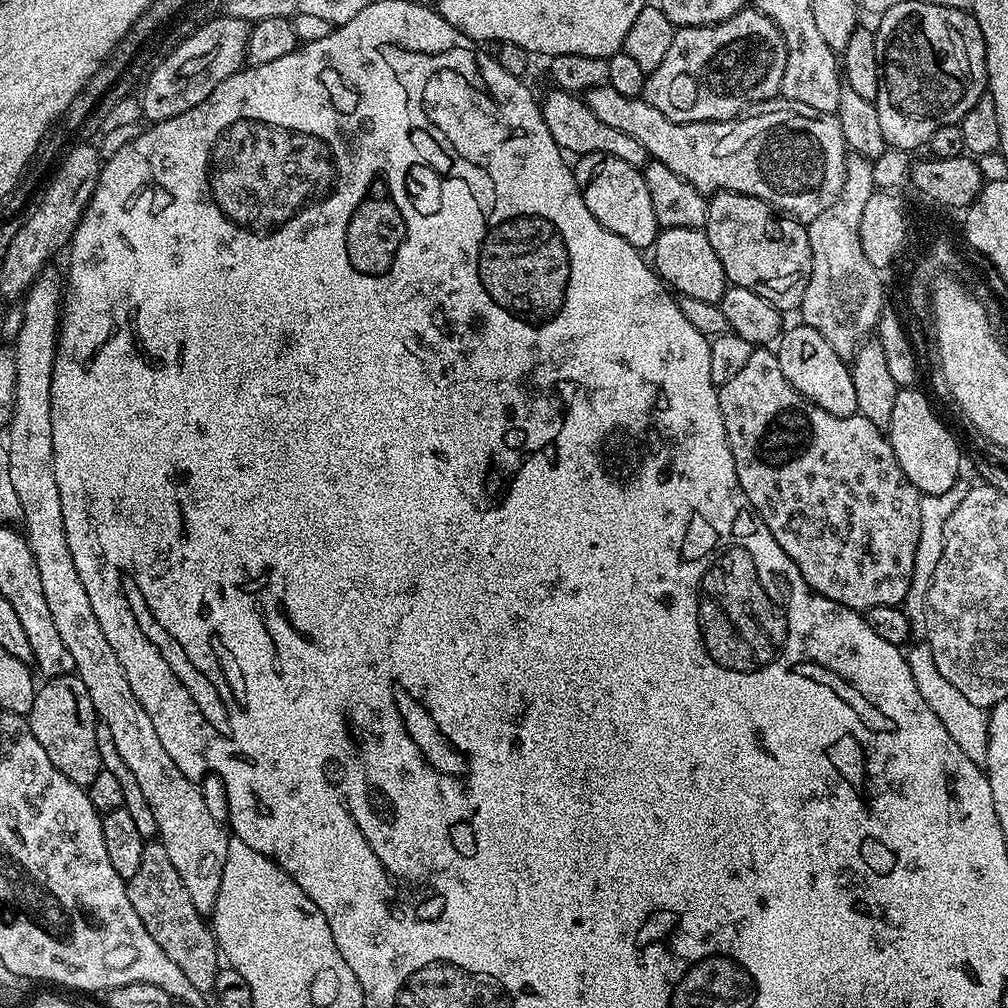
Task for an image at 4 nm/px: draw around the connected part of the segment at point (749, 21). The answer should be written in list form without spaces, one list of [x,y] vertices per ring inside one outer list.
[[[745,6],[717,24],[676,28],[658,70],[647,73],[644,81],[643,100],[662,110],[666,118],[674,122],[710,122],[711,120],[734,120],[745,111],[747,104],[763,105],[764,101],[780,96],[782,74],[786,72],[788,47],[782,38],[782,30],[774,26],[766,14],[757,8]]]

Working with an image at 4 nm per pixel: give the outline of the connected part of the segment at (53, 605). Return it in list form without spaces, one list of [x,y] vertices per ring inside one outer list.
[[[46,267],[23,297],[22,305],[25,313],[22,328],[14,343],[16,389],[12,421],[6,429],[8,435],[6,447],[10,458],[10,479],[14,491],[18,494],[18,502],[22,502],[22,530],[28,539],[30,550],[36,555],[38,575],[42,578],[42,594],[46,594],[46,606],[50,606],[54,627],[58,629],[66,650],[74,654],[75,675],[80,676],[82,682],[86,682],[86,690],[90,694],[90,702],[94,702],[97,717],[106,726],[110,726],[110,738],[114,738],[114,746],[118,746],[118,754],[122,754],[122,762],[130,766],[130,774],[134,774],[134,779],[142,789],[142,795],[146,798],[146,802],[150,802],[150,810],[154,810],[158,842],[166,846],[166,855],[170,857],[174,870],[178,870],[178,878],[182,878],[182,886],[186,886],[186,890],[190,893],[190,902],[194,902],[194,910],[198,910],[201,916],[208,918],[212,915],[214,904],[218,902],[218,886],[222,886],[222,866],[226,866],[229,833],[223,823],[220,825],[216,821],[211,806],[204,801],[204,796],[200,793],[201,785],[186,778],[186,774],[182,774],[182,770],[174,766],[174,758],[166,754],[166,749],[163,748],[158,734],[154,731],[154,722],[150,722],[150,714],[146,714],[146,710],[142,710],[142,702],[134,698],[134,690],[130,690],[130,682],[126,682],[122,662],[118,662],[118,654],[114,654],[114,646],[106,642],[106,634],[102,634],[102,626],[98,626],[98,618],[94,618],[94,606],[90,606],[90,597],[82,587],[82,578],[78,578],[74,557],[71,556],[70,546],[66,543],[66,526],[62,526],[62,498],[58,494],[58,478],[54,478],[54,434],[50,398],[50,382],[62,315],[62,276],[61,273],[59,276],[53,268]]]

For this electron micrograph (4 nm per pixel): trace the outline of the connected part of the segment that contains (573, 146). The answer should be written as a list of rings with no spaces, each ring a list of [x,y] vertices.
[[[553,87],[552,92],[542,96],[540,113],[546,122],[546,130],[554,138],[556,145],[565,153],[579,158],[586,154],[614,154],[614,158],[622,158],[622,162],[630,162],[630,166],[643,169],[650,157],[646,146],[642,146],[630,134],[622,134],[622,130],[614,130],[614,126],[606,126],[606,122],[594,118],[590,110],[584,105],[583,99],[575,92],[564,92],[561,88]]]

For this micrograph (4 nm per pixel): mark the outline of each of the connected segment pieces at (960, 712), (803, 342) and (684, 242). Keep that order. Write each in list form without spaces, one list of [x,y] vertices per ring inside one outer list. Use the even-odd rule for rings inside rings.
[[[916,642],[916,645],[914,644],[907,649],[906,655],[910,674],[914,674],[914,682],[918,686],[918,694],[926,698],[926,706],[930,706],[930,710],[938,714],[942,726],[950,730],[950,738],[954,738],[954,742],[962,746],[962,754],[966,754],[966,758],[970,758],[974,763],[983,765],[988,758],[988,712],[974,706],[974,702],[969,702],[966,694],[958,690],[958,686],[946,682],[946,678],[938,674],[938,666],[934,666],[934,654],[928,643]]]
[[[797,323],[797,328],[792,328],[781,335],[778,343],[775,345],[774,351],[778,358],[778,366],[782,366],[782,374],[786,374],[786,378],[790,382],[790,386],[794,386],[794,390],[798,390],[803,394],[811,404],[817,404],[822,410],[826,410],[835,416],[855,416],[857,415],[857,395],[854,392],[854,378],[852,377],[852,369],[838,354],[834,354],[834,349],[830,347],[830,342],[826,342],[826,338],[822,338],[822,334],[818,334],[818,330],[814,330],[806,323]]]
[[[699,228],[663,229],[657,235],[650,256],[654,261],[656,275],[673,293],[680,296],[719,304],[722,294],[730,286],[722,270],[722,262],[718,262],[718,254],[714,254],[714,246],[710,246],[710,238]]]

